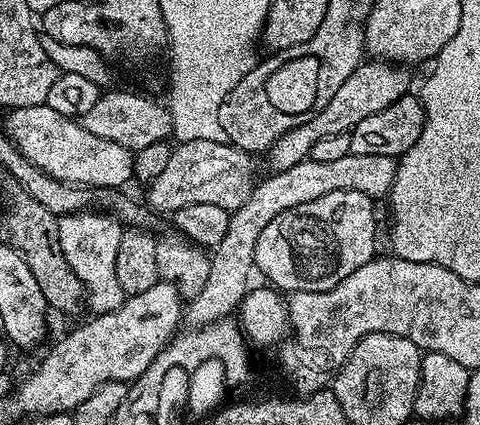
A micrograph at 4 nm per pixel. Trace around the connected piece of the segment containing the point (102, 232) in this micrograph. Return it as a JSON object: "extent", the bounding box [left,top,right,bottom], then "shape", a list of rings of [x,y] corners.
{"extent":[57,209,126,315],"shape":[[[101,209],[76,211],[74,215],[62,215],[57,220],[59,229],[59,249],[67,257],[67,265],[79,277],[84,302],[93,315],[102,315],[117,311],[126,301],[123,285],[115,274],[115,257],[119,254],[119,237],[123,230],[120,219]]]}

